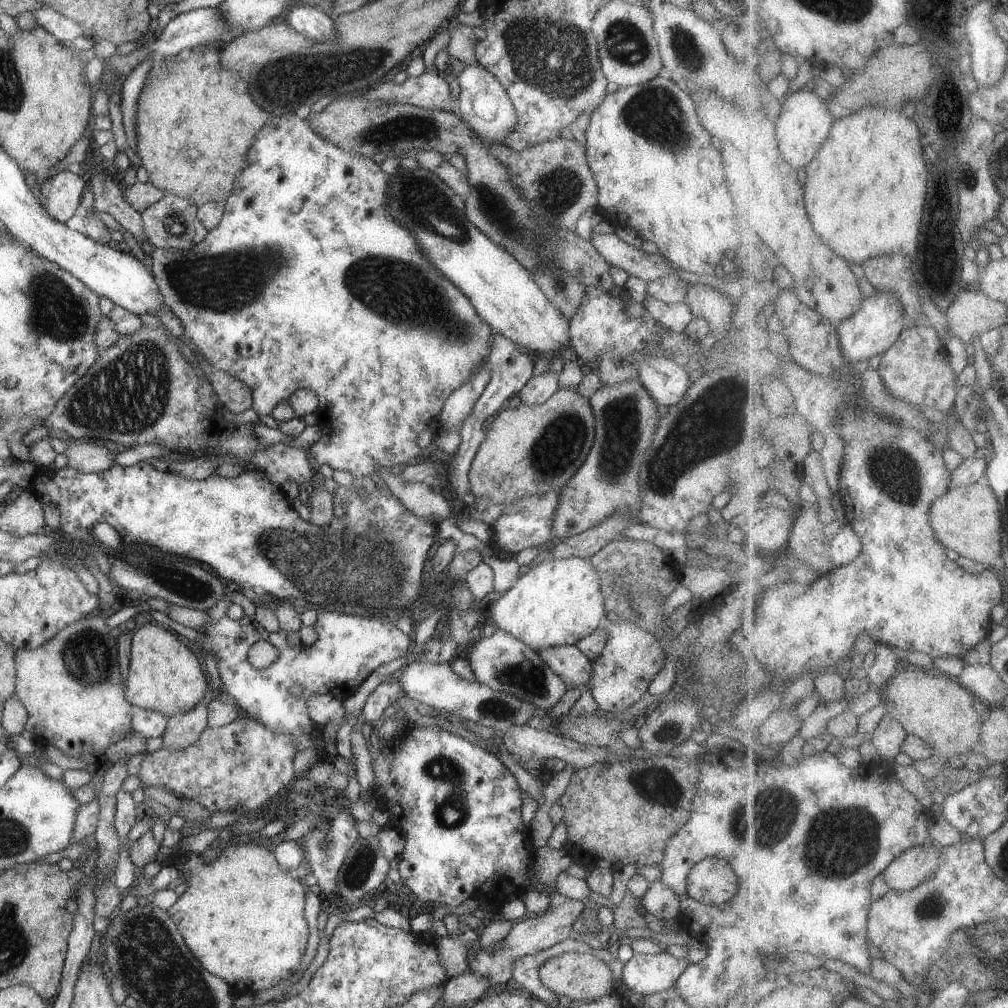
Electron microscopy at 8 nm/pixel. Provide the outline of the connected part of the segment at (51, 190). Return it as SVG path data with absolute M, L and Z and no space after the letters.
M67 169L49 176L42 184L41 205L51 217L66 223L69 218L79 214L81 200L88 181Z

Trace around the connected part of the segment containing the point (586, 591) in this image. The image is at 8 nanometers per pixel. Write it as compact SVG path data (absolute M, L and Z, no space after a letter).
M552 559L523 574L488 608L488 620L538 653L545 648L575 645L602 626L603 604L600 577L588 559Z

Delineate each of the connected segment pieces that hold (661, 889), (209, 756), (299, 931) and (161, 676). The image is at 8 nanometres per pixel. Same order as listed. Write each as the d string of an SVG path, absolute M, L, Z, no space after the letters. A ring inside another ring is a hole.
M652 881L641 902L647 912L659 921L680 918L680 900L677 892L662 881Z
M240 713L230 724L220 728L210 728L202 732L200 738L182 752L172 752L162 747L158 751L146 756L142 762L138 777L143 788L152 786L166 786L174 790L182 798L194 800L202 804L212 814L216 812L237 812L241 816L248 812L259 811L260 808L276 800L280 790L292 785L295 779L294 762L295 748L290 735L286 733L275 733L272 729L266 728L260 721L251 719L248 715Z
M243 837L243 838L236 838L237 844L230 844L226 846L224 849L219 850L218 856L214 858L211 862L206 862L203 858L203 853L191 852L185 853L177 860L177 870L179 872L179 880L180 874L183 875L184 881L188 884L185 892L176 900L176 902L171 906L167 911L170 915L170 918L176 924L176 928L178 928L178 932L182 935L182 938L185 940L187 947L192 951L192 954L199 960L199 963L208 971L211 972L213 975L219 976L222 980L225 980L231 988L233 988L233 994L248 994L248 996L253 997L255 992L258 990L264 990L264 988L271 988L277 985L278 983L283 982L284 980L290 978L294 973L298 972L298 967L300 966L300 962L302 960L302 955L304 954L304 950L306 950L306 945L308 942L308 934L310 934L310 929L308 929L308 923L306 923L306 917L304 917L304 901L306 898L306 893L308 891L308 887L305 885L304 880L299 879L298 877L294 877L294 875L289 873L289 870L283 869L276 860L275 853L270 849L266 848L265 844L262 843L259 839L254 837Z
M154 621L140 625L132 632L130 669L124 686L126 700L138 709L158 711L174 716L191 711L204 700L208 680L196 654L178 640L176 633L164 630Z

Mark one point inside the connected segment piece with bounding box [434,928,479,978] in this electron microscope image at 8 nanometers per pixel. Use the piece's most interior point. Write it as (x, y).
(453, 952)

